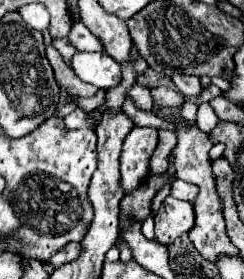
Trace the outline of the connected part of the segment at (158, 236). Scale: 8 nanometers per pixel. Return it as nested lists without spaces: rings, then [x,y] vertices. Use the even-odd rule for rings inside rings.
[[[167,196],[155,216],[155,242],[169,246],[181,234],[187,234],[195,224],[193,204]]]

